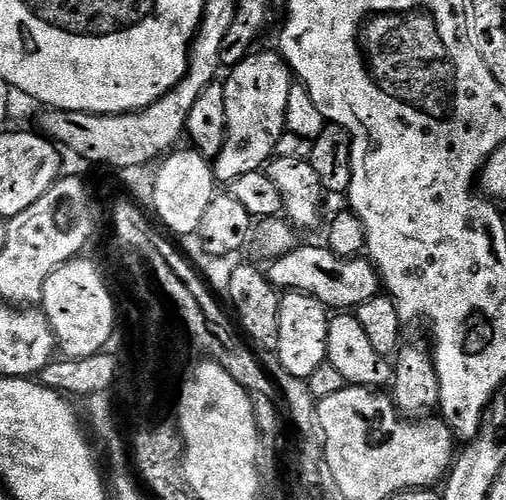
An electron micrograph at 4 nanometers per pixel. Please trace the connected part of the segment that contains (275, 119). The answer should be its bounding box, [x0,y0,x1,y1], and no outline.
[213,52,293,184]

